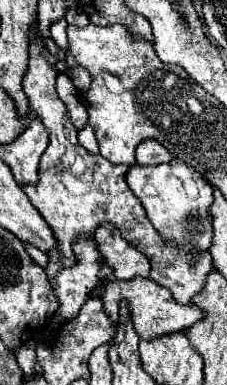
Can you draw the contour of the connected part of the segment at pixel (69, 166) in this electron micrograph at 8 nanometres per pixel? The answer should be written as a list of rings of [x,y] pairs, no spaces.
[[[41,38],[37,42],[29,44],[29,70],[23,78],[23,90],[29,98],[29,108],[43,118],[45,128],[49,134],[49,146],[41,158],[39,166],[39,182],[37,184],[23,184],[23,192],[29,196],[31,204],[39,210],[39,214],[49,222],[53,228],[59,250],[49,252],[49,266],[45,268],[47,276],[57,274],[59,270],[75,264],[73,254],[73,240],[79,234],[93,234],[99,224],[110,222],[117,227],[122,237],[138,251],[147,256],[151,262],[151,280],[155,280],[159,286],[171,290],[173,300],[177,304],[189,304],[189,300],[203,288],[205,276],[211,272],[211,254],[203,252],[197,258],[185,250],[177,250],[173,242],[163,242],[159,232],[151,226],[145,208],[141,206],[139,198],[133,196],[125,182],[125,174],[129,170],[129,164],[111,164],[103,156],[91,156],[83,146],[77,142],[77,130],[73,128],[65,104],[59,100],[55,92],[55,68],[43,58],[41,50],[43,46]]]

